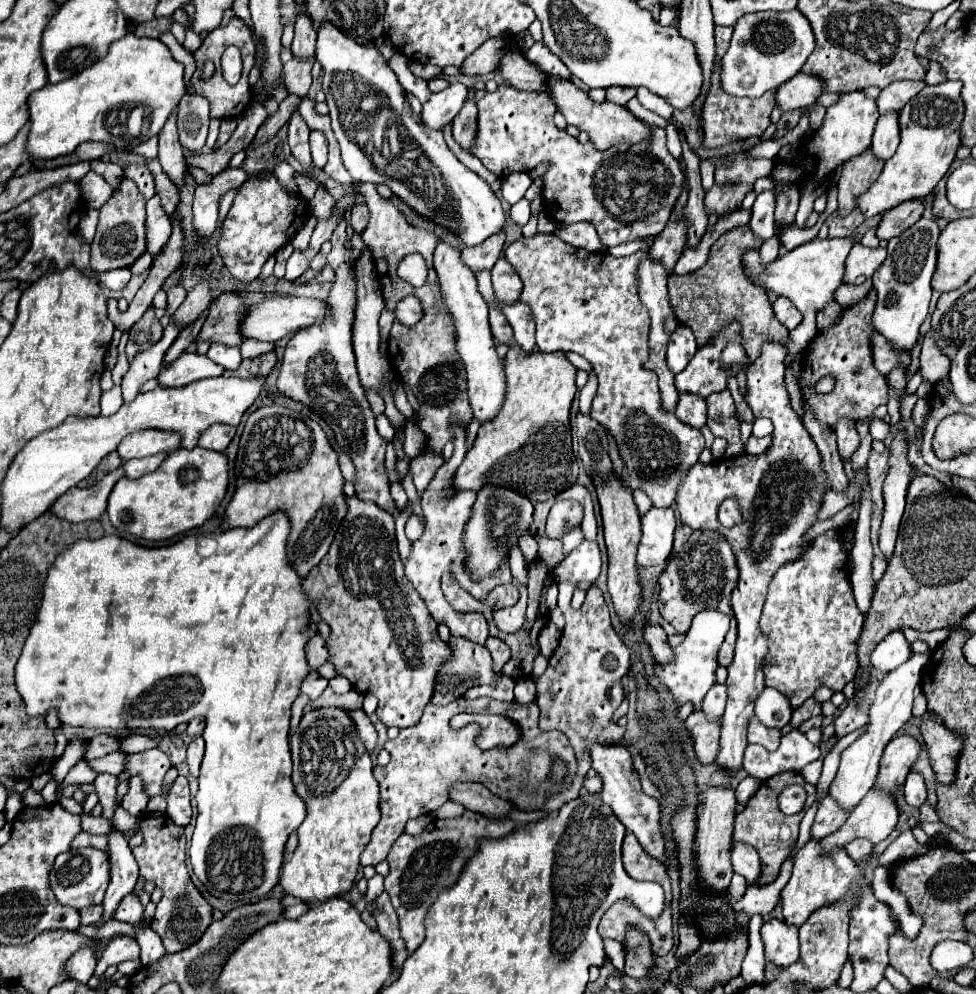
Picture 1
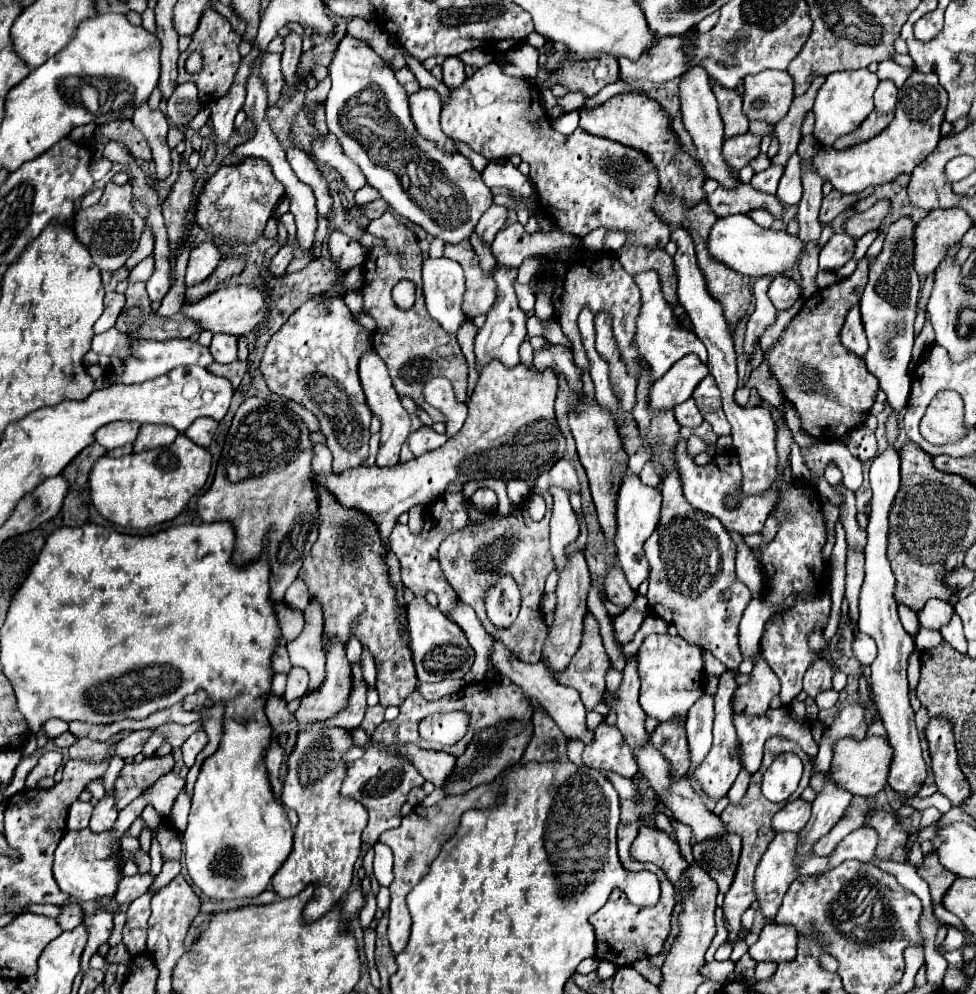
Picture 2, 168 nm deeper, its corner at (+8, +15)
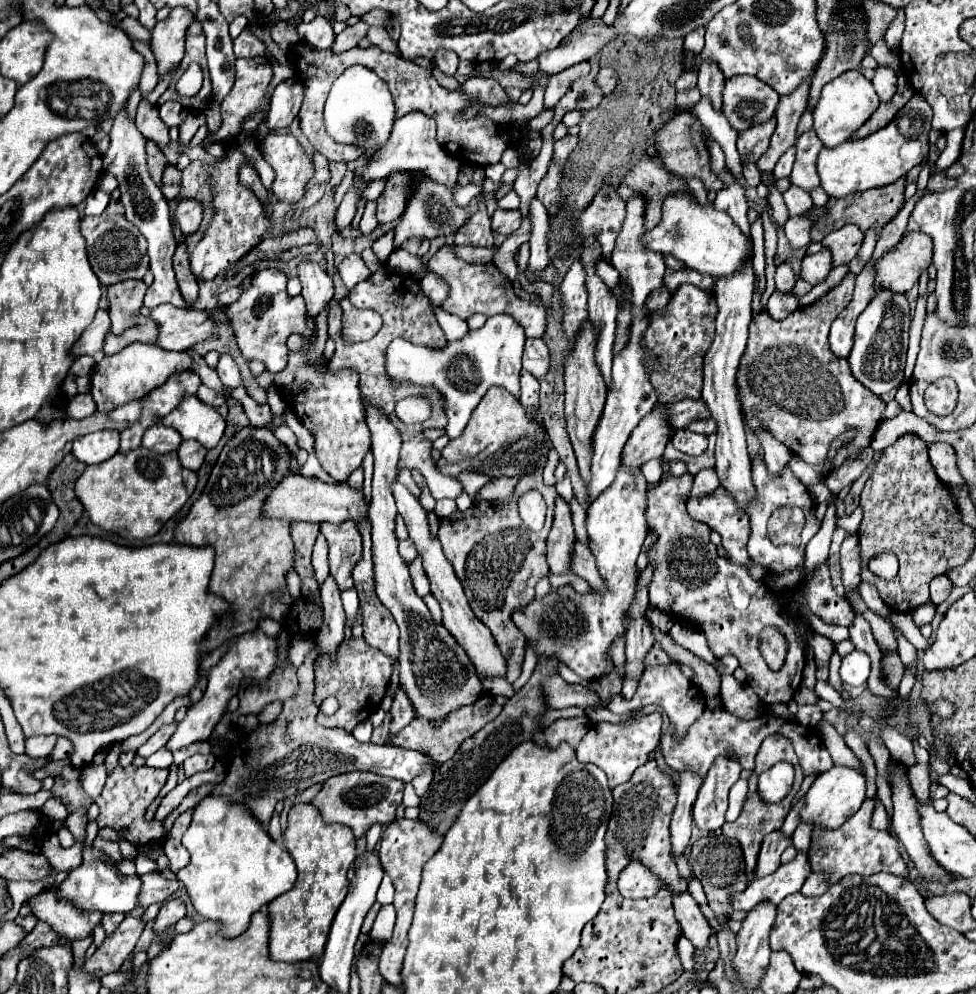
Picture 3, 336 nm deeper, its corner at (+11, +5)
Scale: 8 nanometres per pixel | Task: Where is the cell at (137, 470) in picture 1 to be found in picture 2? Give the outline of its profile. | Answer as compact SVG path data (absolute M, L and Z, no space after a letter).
M141 425L139 435L135 439L135 451L147 451L147 449L157 449L157 447L167 447L175 441L179 435L177 429L169 425Z

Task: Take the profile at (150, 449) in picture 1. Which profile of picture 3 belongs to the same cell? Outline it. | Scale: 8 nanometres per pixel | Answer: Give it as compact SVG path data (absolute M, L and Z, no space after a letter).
M96 431L90 435L82 435L74 441L72 455L86 463L102 463L114 457L120 449L120 433L118 431Z

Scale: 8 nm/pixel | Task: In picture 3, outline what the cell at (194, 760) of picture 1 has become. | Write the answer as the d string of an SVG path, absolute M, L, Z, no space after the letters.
M192 755L184 761L184 771L186 771L186 777L198 773L198 771L206 771L206 769L212 769L214 765L214 755Z

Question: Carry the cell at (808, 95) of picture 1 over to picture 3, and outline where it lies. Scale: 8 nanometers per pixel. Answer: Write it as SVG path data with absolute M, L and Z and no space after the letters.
M736 75L724 87L724 115L736 131L774 117L780 95L758 77Z

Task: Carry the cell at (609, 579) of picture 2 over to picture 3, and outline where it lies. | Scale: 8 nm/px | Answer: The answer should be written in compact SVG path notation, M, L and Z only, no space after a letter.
M576 543L576 551L574 551L574 567L572 571L580 577L584 577L592 589L596 591L606 591L606 581L598 575L598 567L596 567L596 559L590 553L588 547L584 547L582 543Z

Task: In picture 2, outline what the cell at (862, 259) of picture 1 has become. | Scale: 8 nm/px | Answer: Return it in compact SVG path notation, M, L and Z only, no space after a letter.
M835 233L819 253L819 269L823 271L835 271L843 267L849 259L853 259L855 241L845 233Z

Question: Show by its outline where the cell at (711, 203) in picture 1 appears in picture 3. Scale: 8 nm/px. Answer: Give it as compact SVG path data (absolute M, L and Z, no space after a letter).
M770 119L758 127L750 127L742 133L738 133L738 153L740 153L740 161L750 163L750 161L758 161L760 155L768 149L770 145L770 137L774 133L776 127L776 119Z

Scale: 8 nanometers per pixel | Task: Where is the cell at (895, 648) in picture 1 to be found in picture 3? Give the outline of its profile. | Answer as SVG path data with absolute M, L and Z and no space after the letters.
M854 649L852 653L848 653L842 659L840 677L846 685L860 687L868 681L868 675L870 675L870 657L868 657L868 653Z

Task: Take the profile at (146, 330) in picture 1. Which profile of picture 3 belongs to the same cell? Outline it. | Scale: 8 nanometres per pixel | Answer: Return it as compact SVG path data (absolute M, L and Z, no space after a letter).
M126 279L108 287L112 333L122 333L134 325L144 305L144 293L146 285L136 279Z

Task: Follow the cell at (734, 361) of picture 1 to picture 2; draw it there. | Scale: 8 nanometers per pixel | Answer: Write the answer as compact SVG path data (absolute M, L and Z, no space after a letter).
M685 355L681 361L677 361L661 381L657 381L649 395L647 405L651 411L667 411L675 409L683 401L687 401L695 389L695 385L709 375L707 365L699 361L697 355Z

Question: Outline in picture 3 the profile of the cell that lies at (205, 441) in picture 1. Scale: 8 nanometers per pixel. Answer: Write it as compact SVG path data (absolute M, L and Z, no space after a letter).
M188 439L188 441L182 441L182 445L178 447L178 457L180 457L180 463L192 471L198 471L204 457L206 457L206 447L202 447L198 441L194 439Z

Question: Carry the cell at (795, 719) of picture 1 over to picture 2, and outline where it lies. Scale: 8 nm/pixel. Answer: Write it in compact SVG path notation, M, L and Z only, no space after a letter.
M819 657L805 673L803 689L809 693L809 697L817 697L817 693L831 689L831 677L833 677L833 665L827 657Z

